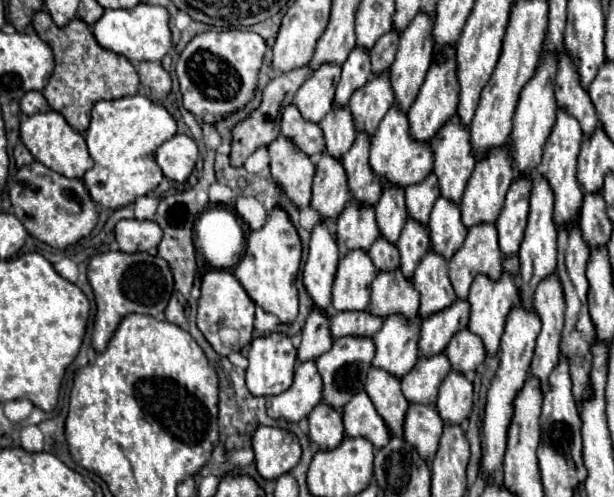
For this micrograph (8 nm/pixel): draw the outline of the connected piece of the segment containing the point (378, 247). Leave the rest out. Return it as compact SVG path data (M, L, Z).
M378 237L376 243L368 249L368 255L372 257L372 263L378 271L394 271L400 265L400 251L394 243L388 243L388 239Z

